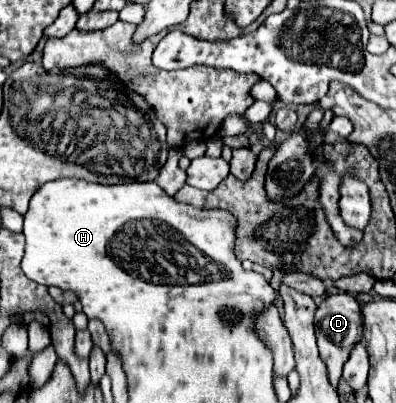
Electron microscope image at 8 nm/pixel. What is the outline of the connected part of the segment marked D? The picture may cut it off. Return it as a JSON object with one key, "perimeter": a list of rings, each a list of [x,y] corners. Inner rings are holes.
{"perimeter":[[[348,293],[328,295],[322,305],[316,311],[316,337],[318,337],[318,349],[320,357],[328,367],[328,375],[334,375],[332,387],[338,387],[340,375],[342,375],[342,363],[348,359],[352,347],[362,341],[364,337],[364,317],[362,317],[362,303],[356,301]],[[332,351],[332,353],[330,353]]]}

